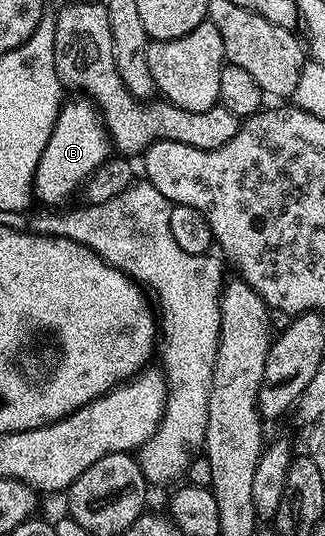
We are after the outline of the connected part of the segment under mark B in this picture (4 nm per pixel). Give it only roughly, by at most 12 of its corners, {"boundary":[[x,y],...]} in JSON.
{"boundary":[[67,102],[33,198],[61,208],[111,154],[93,102]]}

